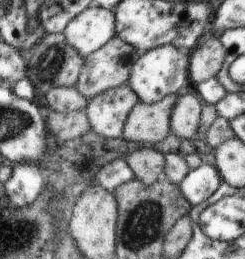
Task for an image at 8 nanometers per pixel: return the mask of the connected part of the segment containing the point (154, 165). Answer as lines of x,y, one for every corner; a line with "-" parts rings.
142,145
132,150
124,160
133,171
134,178
141,180
143,184
153,184
163,173
165,160
163,154
151,148
150,145

